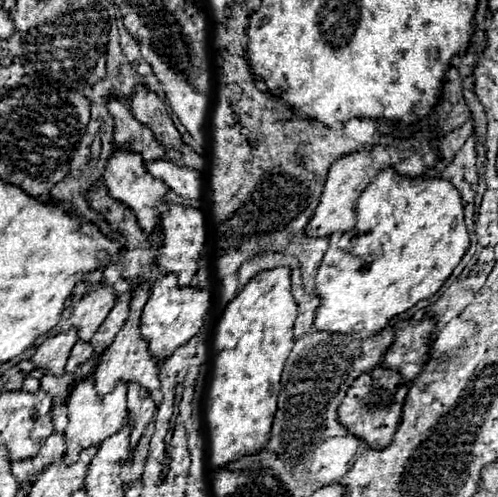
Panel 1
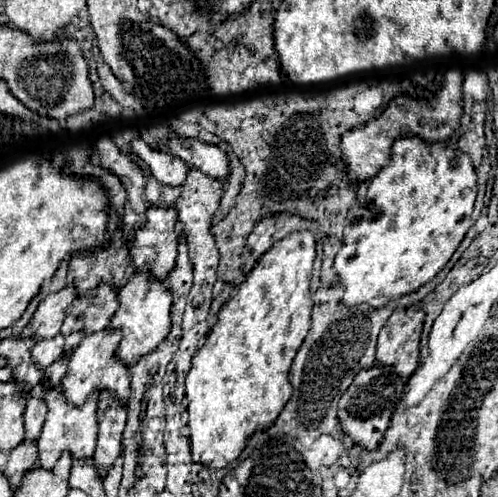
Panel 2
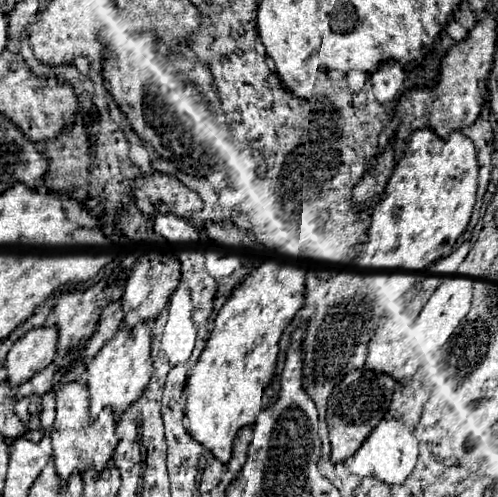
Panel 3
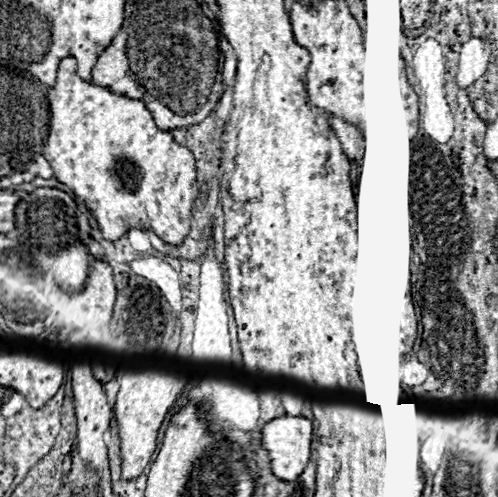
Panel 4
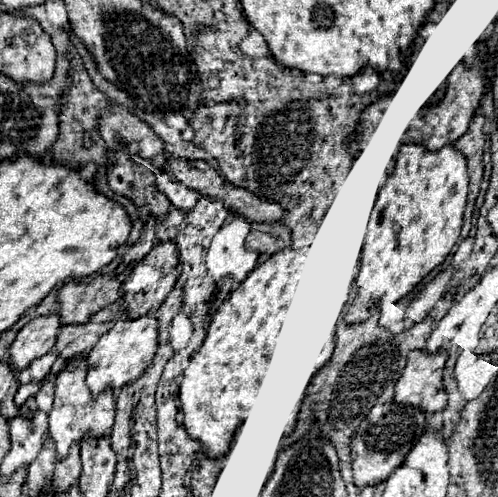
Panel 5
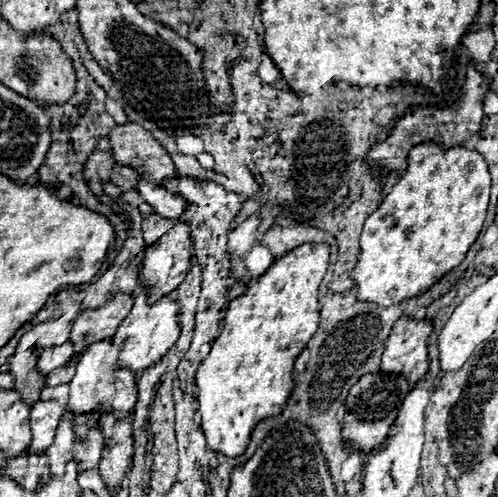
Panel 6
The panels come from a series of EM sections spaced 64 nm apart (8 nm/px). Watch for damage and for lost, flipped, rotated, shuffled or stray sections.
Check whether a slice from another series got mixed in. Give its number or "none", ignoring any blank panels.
4

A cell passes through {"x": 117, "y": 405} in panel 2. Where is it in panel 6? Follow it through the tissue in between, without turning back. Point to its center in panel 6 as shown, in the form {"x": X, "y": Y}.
{"x": 118, "y": 431}

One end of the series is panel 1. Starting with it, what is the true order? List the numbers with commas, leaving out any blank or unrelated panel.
1, 2, 6, 5, 3

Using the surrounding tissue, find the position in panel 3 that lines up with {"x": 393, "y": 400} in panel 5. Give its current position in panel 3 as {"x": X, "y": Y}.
{"x": 370, "y": 363}

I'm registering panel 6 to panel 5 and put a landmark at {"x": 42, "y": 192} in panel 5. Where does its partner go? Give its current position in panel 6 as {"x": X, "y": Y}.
{"x": 28, "y": 202}

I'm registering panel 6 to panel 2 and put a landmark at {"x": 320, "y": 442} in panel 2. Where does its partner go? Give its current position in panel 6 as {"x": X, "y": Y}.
{"x": 332, "y": 437}

